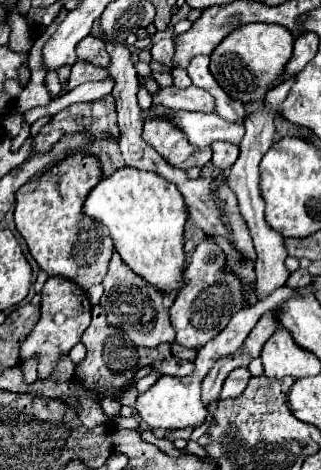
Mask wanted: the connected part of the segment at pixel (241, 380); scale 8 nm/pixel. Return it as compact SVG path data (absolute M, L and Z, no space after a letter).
M236 368L236 370L232 370L230 376L226 378L224 386L222 386L220 398L226 400L226 398L238 398L238 396L242 396L242 392L248 386L248 380L250 380L248 368Z

